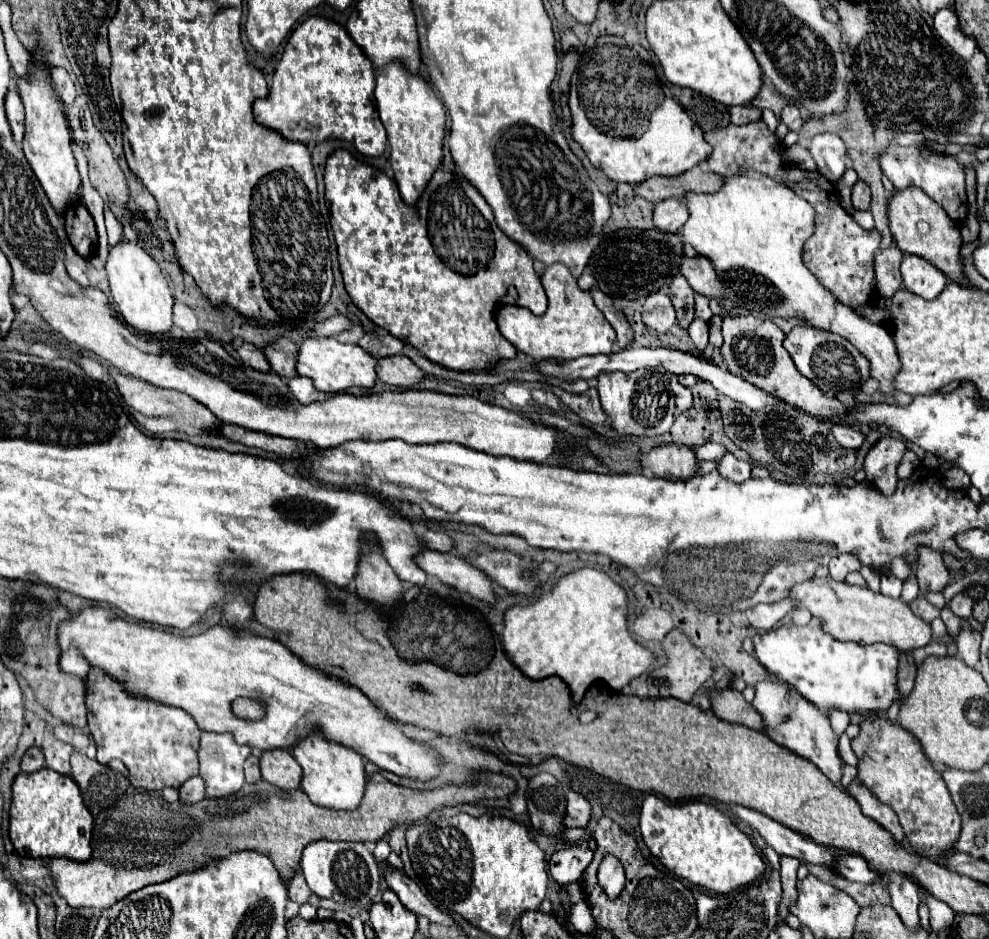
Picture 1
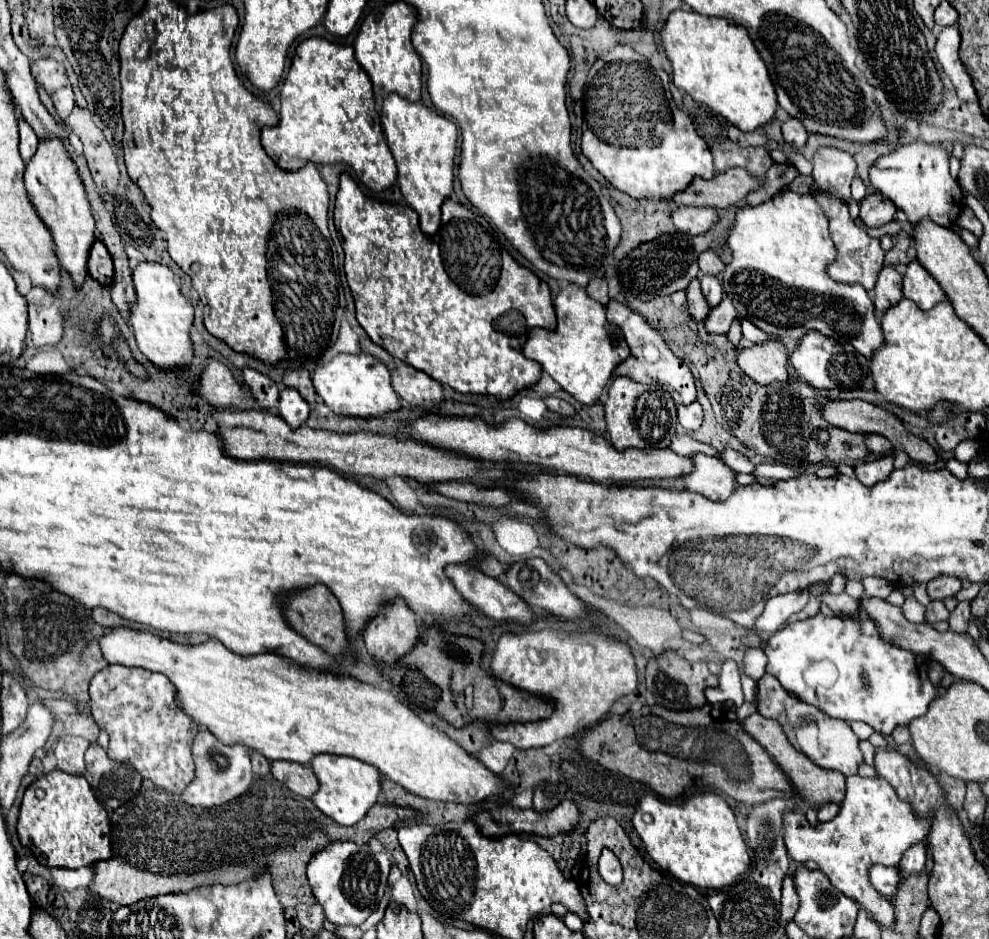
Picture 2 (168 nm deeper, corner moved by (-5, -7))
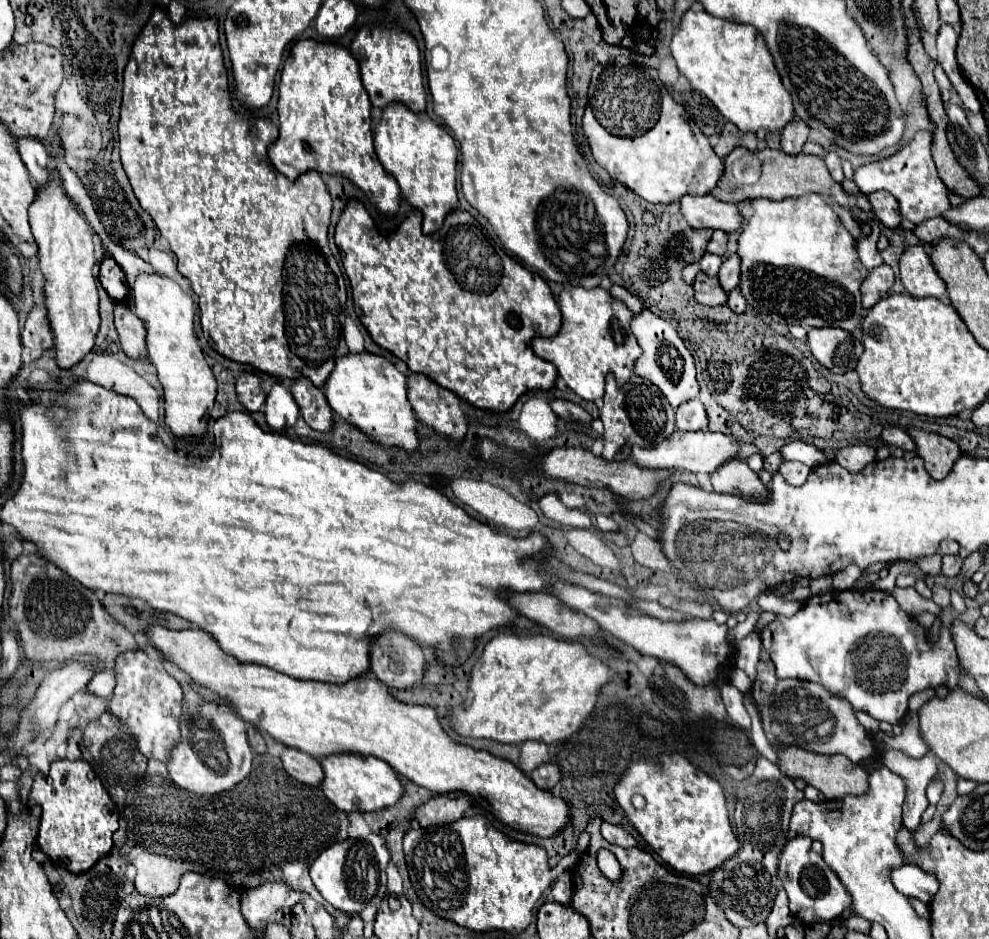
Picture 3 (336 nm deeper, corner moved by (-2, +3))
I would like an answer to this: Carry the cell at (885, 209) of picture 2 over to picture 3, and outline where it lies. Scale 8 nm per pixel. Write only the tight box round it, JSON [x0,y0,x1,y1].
[868,192,902,230]

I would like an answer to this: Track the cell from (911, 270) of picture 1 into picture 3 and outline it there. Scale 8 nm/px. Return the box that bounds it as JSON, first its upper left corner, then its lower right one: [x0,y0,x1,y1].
[900,246,946,298]

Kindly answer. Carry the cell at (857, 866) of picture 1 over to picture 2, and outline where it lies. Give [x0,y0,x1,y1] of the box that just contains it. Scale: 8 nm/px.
[869,864,897,896]

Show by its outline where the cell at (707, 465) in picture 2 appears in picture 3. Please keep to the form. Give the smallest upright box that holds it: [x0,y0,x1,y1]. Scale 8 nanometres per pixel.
[712,460,768,500]

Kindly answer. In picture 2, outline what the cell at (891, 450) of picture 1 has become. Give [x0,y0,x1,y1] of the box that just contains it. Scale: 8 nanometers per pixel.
[855,456,893,486]

